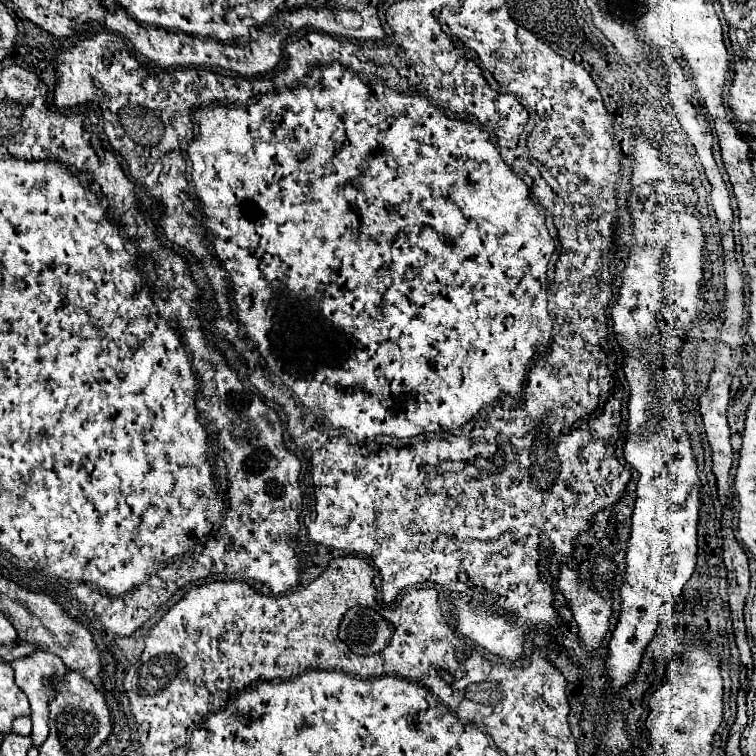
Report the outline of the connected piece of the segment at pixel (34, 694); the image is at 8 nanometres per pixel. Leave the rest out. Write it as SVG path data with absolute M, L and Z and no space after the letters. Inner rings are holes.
M36 650L36 652L34 652L32 656L28 656L28 658L10 662L10 666L12 666L12 670L16 672L16 684L24 690L24 694L26 694L28 700L30 700L30 708L32 708L32 716L30 716L30 718L32 718L32 724L34 724L34 726L32 726L34 746L42 746L44 740L48 738L48 714L50 714L48 702L54 698L56 686L64 682L68 668L64 666L64 662L62 662L58 656L54 656L54 654L50 654L50 652L40 652L40 650ZM56 678L58 678L58 684L52 684Z

